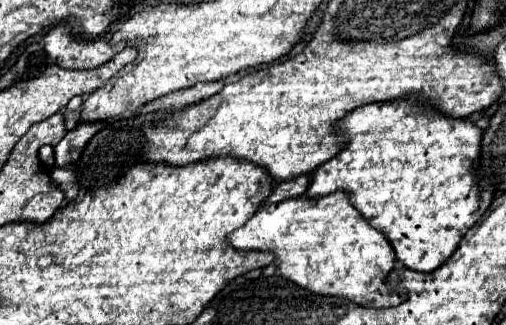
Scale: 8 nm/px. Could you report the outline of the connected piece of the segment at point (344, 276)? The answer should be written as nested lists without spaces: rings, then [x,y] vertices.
[[[342,191],[320,199],[296,197],[262,205],[246,225],[228,235],[228,245],[240,251],[274,253],[276,269],[284,279],[306,291],[348,299],[360,307],[394,307],[406,297],[388,291],[384,281],[396,255],[388,239],[370,227]]]

